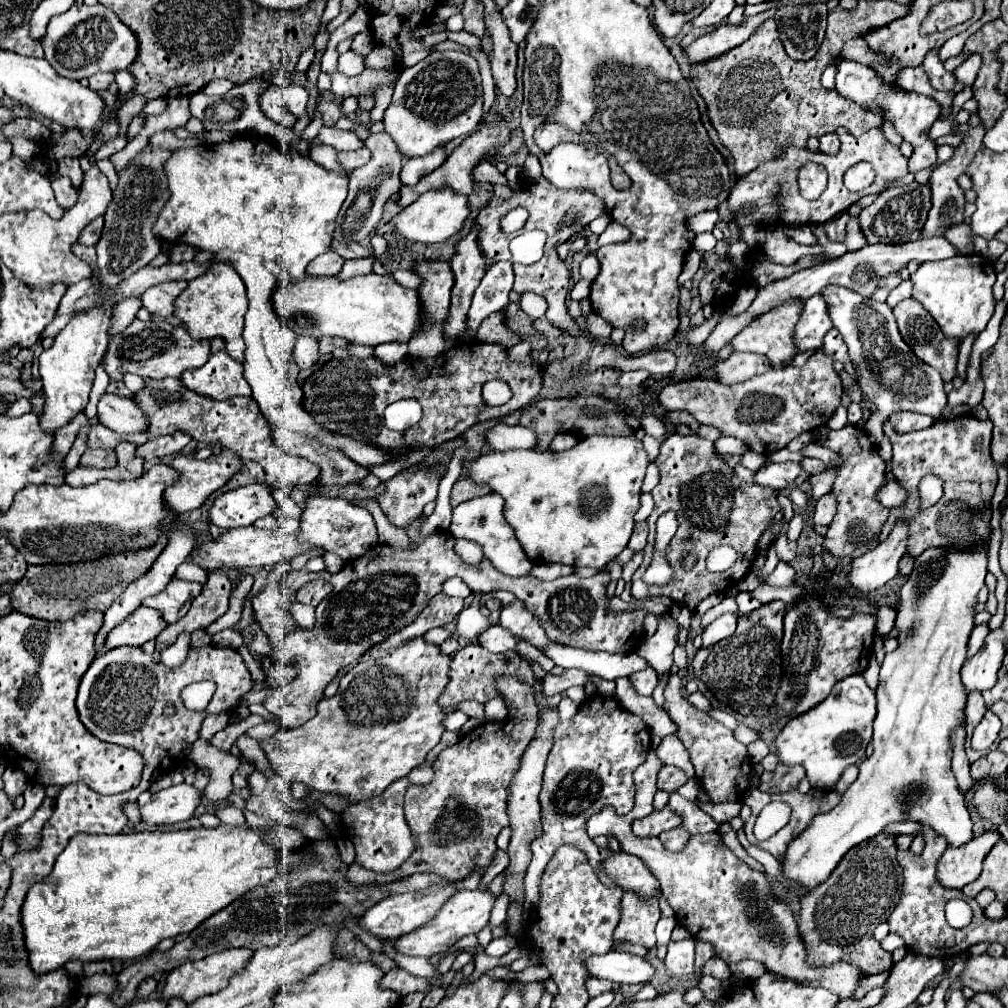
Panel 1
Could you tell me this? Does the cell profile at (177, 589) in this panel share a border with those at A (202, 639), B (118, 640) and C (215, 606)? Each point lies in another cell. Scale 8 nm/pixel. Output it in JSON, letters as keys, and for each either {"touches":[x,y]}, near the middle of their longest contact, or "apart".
{"A":"apart","B":{"touches":[157,612]},"C":{"touches":[186,608]}}

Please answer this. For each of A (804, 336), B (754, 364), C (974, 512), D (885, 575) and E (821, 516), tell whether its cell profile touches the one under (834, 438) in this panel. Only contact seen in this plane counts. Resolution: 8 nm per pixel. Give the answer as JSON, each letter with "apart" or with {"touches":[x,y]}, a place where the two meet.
{"A":"apart","B":"apart","C":{"touches":[884,524]},"D":{"touches":[864,553]},"E":{"touches":[835,506]}}

